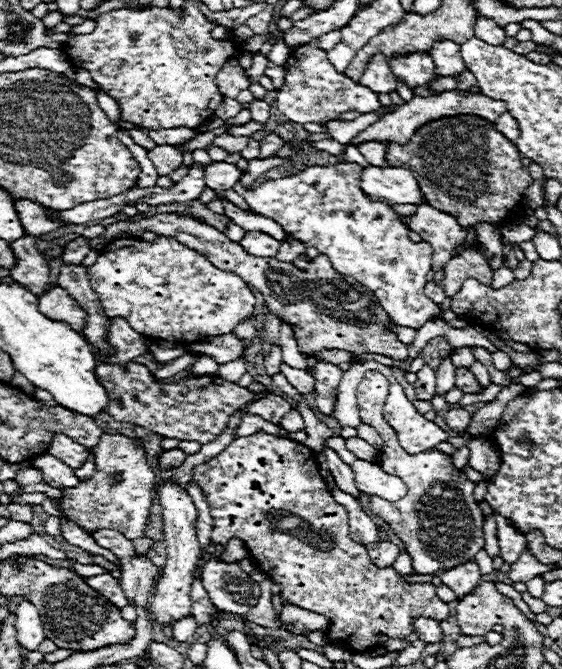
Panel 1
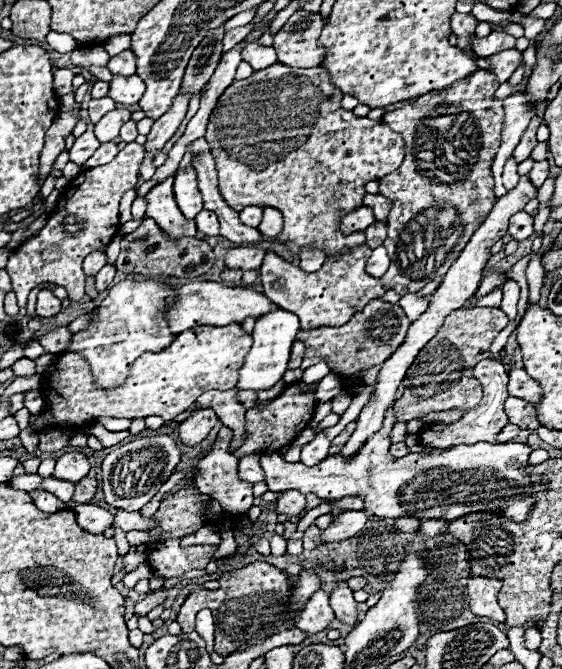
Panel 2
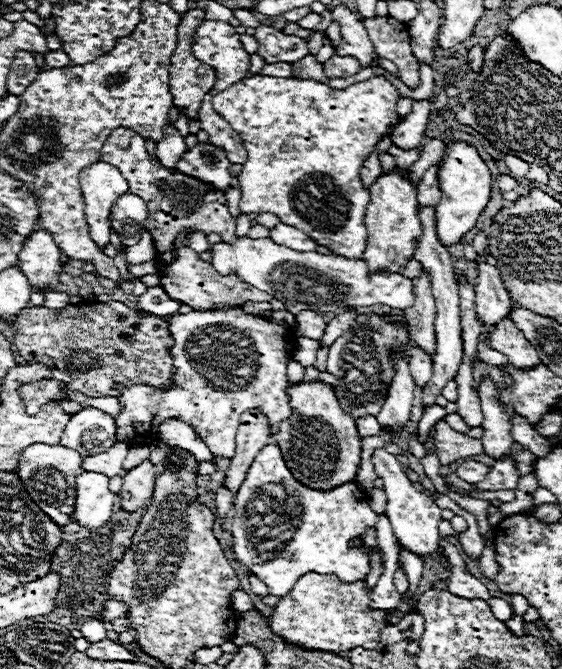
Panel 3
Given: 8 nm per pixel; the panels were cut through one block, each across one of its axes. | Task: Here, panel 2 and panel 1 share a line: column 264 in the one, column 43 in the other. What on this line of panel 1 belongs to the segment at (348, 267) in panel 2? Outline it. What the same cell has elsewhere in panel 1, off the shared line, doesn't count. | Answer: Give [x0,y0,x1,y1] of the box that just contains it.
[10,236,52,298]

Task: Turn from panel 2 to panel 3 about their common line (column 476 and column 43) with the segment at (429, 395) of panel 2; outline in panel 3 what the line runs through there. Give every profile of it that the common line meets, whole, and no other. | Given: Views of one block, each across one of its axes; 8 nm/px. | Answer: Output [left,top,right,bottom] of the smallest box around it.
[14,302,174,412]

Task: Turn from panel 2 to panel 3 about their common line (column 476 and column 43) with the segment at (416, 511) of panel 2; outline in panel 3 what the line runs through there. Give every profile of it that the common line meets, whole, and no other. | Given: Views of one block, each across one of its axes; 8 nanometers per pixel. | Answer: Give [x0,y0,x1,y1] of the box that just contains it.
[18,444,84,526]

